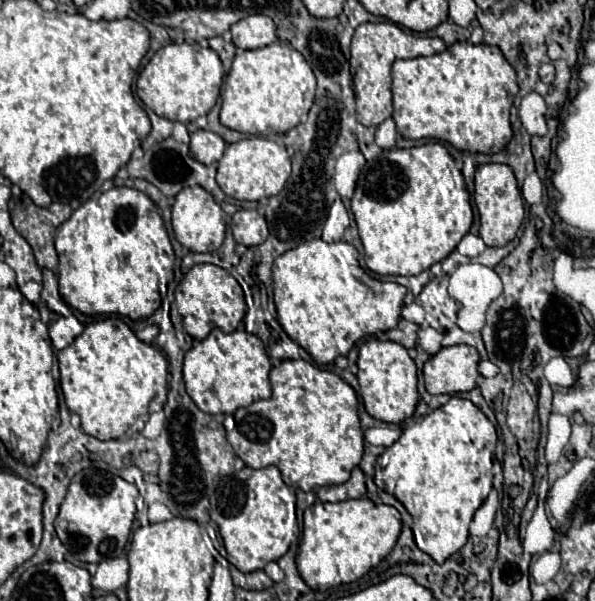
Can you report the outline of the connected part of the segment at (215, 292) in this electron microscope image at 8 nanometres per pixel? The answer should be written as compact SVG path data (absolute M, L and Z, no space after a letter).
M197 264L185 274L185 278L175 290L171 307L176 307L183 316L183 332L197 340L203 340L213 328L233 332L247 312L239 282L227 270L213 264Z

